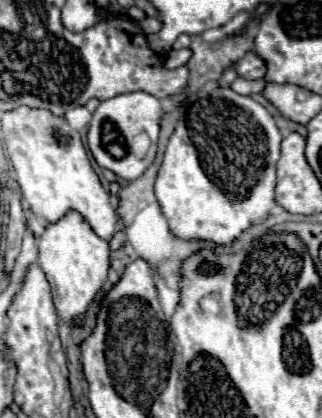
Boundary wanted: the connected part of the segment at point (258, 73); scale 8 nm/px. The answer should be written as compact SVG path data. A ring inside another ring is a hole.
M248 51L240 61L234 63L236 73L244 79L262 79L266 73L266 65L260 57L256 57L256 53Z

